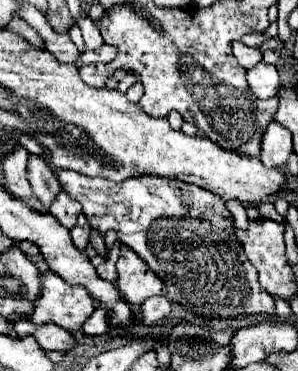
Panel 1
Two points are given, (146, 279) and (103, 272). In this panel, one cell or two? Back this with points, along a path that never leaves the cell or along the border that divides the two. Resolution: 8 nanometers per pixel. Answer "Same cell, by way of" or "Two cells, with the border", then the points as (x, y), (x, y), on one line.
Two cells, with the border (116, 284), (116, 262), (119, 258), (121, 244)

